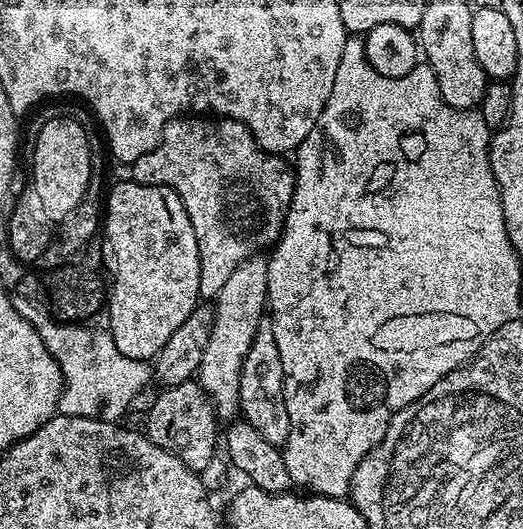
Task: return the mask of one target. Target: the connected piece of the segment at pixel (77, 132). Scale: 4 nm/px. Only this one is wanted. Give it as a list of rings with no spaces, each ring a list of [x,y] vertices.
[[[55,116],[39,128],[35,145],[31,148],[31,180],[37,198],[45,205],[52,222],[64,220],[72,210],[77,210],[77,202],[85,198],[85,190],[93,179],[91,172],[91,144],[87,132],[71,116]]]

